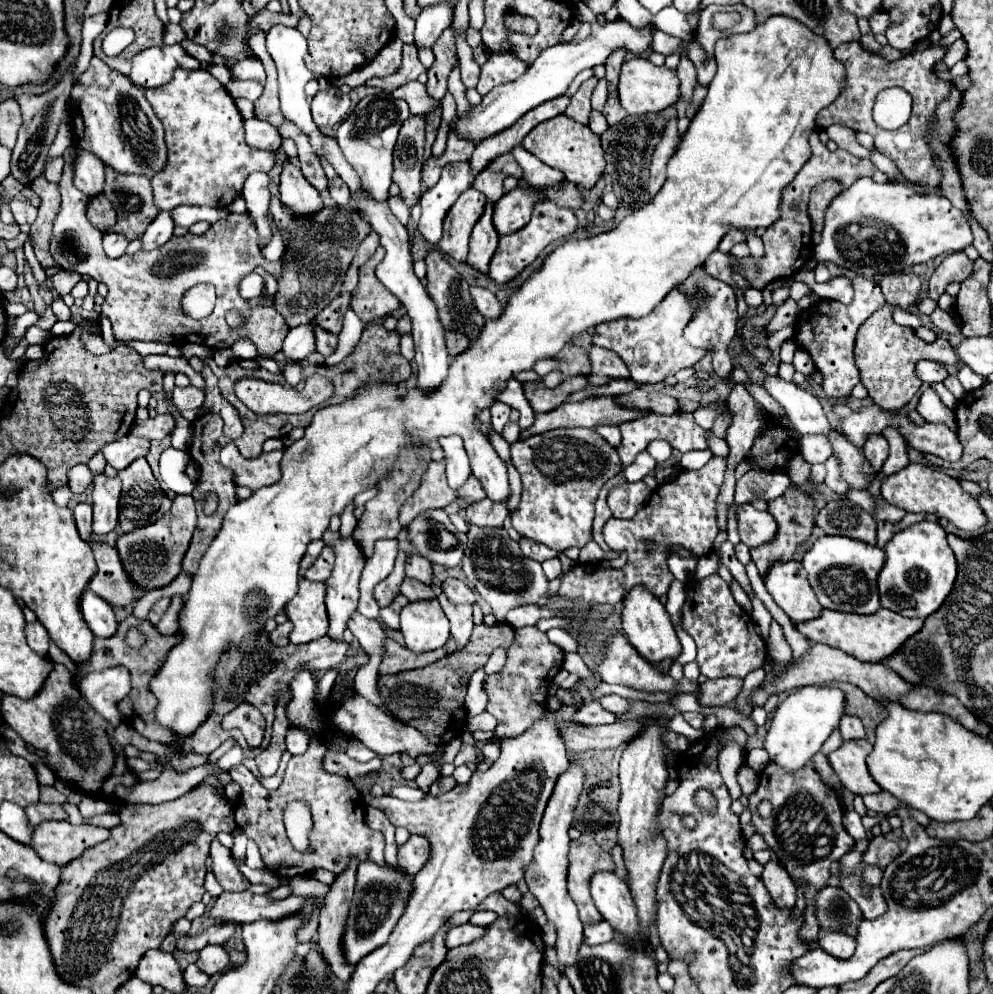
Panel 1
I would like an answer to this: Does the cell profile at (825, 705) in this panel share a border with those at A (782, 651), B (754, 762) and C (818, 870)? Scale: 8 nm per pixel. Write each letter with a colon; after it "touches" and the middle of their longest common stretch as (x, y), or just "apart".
A: apart
B: touches (767, 754)
C: touches (785, 770)

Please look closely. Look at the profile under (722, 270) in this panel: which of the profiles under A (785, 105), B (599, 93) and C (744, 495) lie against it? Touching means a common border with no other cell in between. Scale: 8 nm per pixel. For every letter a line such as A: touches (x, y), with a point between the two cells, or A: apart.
A: touches (709, 255)
B: apart
C: apart

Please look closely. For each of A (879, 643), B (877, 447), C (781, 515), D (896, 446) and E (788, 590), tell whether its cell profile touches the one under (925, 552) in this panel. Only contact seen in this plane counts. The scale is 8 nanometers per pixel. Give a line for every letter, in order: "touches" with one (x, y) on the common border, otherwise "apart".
A: touches (900, 613)
B: apart
C: apart
D: apart
E: apart

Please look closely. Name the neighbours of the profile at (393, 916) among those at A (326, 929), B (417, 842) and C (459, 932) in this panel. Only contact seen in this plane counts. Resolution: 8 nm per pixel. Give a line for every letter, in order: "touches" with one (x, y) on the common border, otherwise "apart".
A: touches (344, 920)
B: touches (406, 869)
C: apart

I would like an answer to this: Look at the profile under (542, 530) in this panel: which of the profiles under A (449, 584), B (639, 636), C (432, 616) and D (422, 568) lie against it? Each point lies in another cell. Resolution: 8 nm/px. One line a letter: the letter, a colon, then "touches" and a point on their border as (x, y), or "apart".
A: apart
B: apart
C: apart
D: apart

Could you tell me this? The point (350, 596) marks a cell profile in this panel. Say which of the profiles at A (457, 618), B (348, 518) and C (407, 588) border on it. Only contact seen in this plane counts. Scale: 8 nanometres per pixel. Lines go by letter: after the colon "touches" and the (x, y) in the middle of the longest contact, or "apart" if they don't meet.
A: apart
B: touches (344, 538)
C: apart

